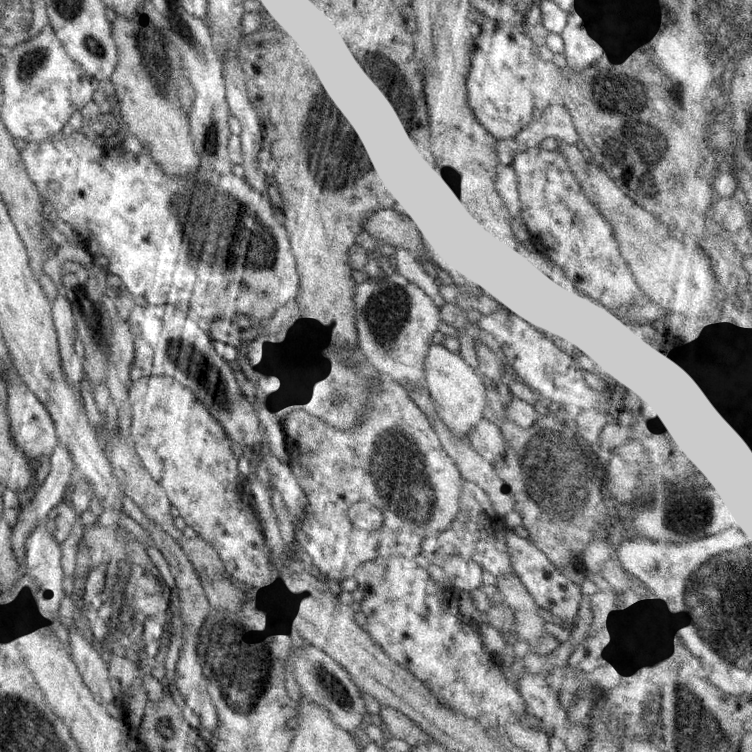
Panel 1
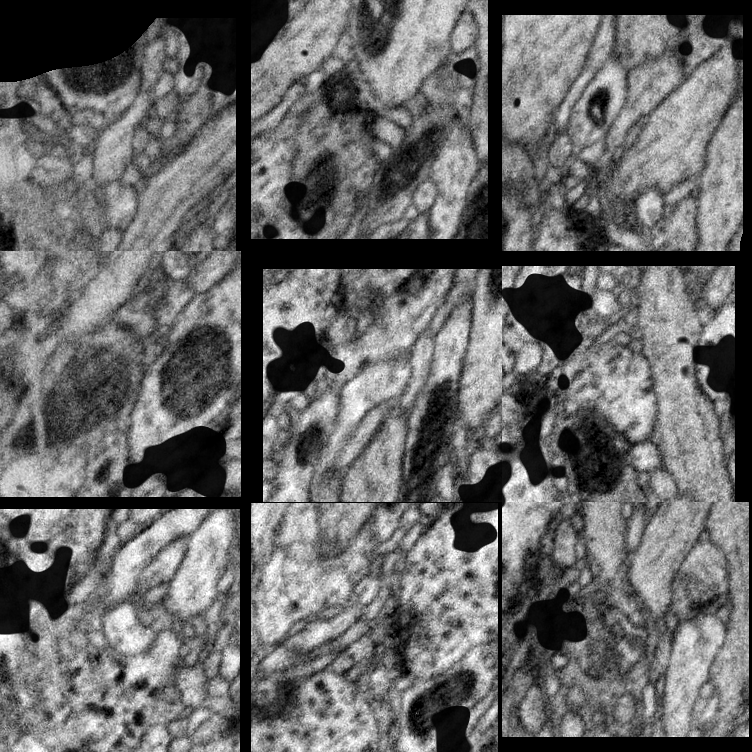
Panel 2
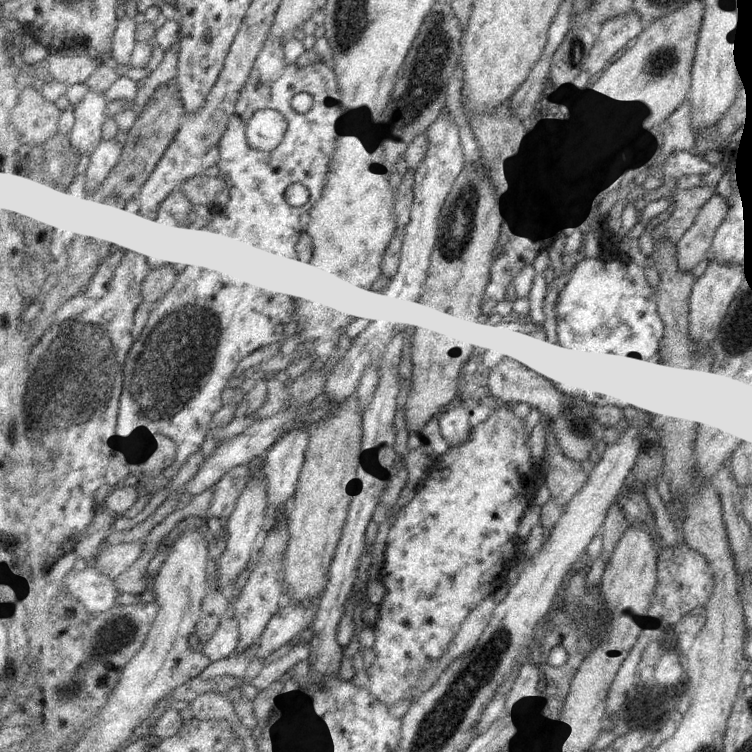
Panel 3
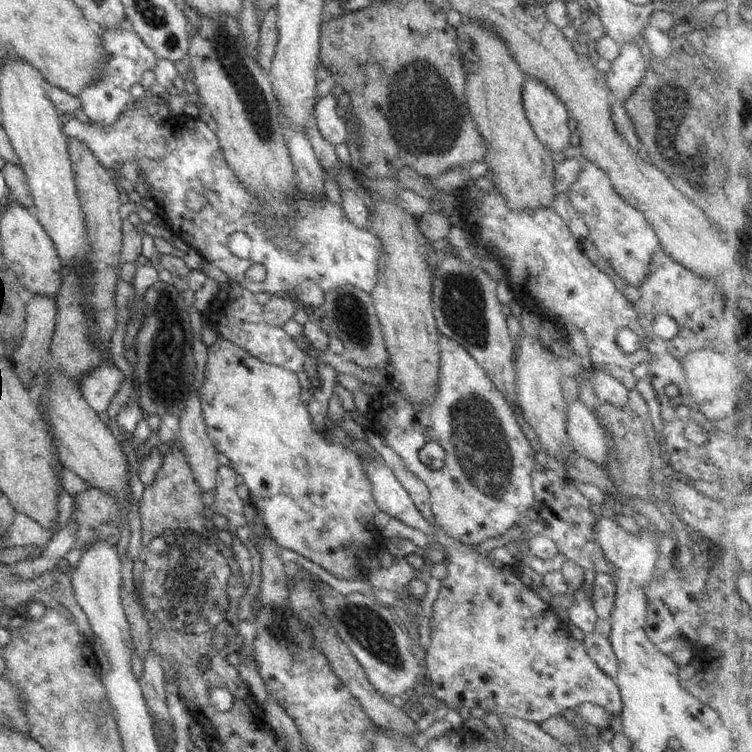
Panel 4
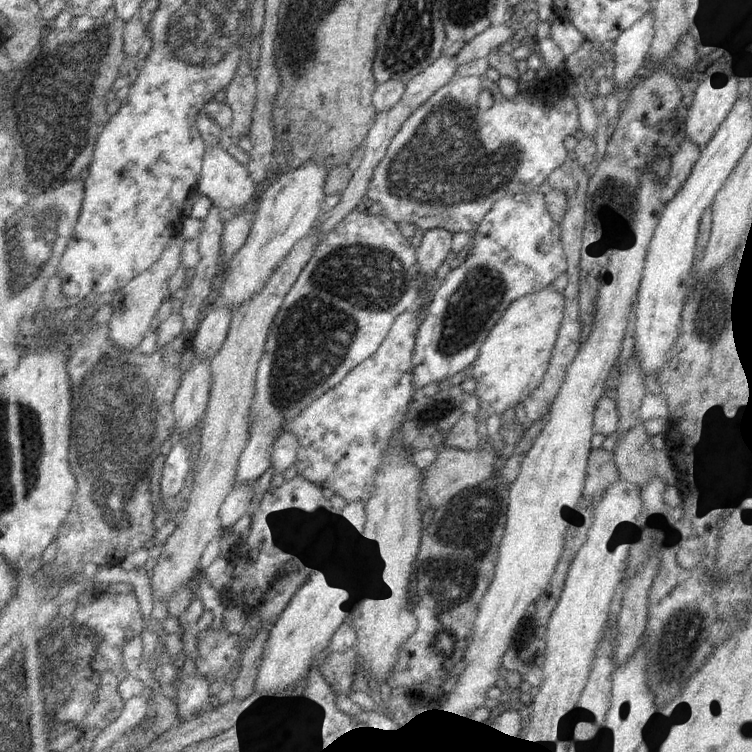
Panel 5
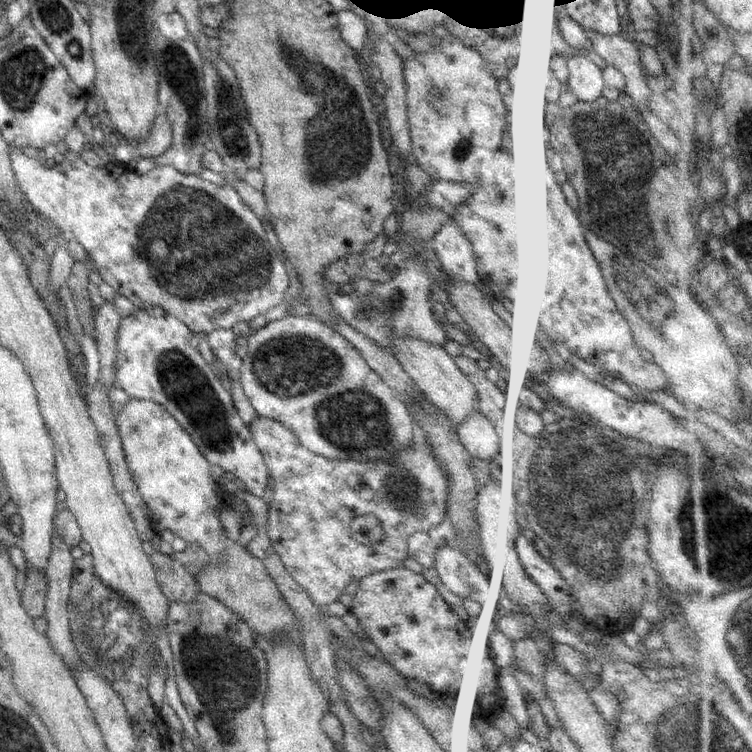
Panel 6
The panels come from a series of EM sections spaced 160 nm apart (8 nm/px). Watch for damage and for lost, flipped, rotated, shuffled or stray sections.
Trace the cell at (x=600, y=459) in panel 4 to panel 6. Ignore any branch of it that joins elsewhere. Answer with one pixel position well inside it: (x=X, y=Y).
(x=474, y=434)

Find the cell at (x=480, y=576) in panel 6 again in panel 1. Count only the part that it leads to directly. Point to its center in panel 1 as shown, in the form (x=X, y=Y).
(x=463, y=574)

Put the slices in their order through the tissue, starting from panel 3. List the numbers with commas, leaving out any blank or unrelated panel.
3, 2, 4, 1, 6, 5

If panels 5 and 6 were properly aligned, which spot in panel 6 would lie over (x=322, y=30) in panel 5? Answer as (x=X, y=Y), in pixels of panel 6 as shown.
(x=316, y=114)

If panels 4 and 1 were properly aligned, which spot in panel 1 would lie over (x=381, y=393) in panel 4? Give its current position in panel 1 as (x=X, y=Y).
(x=312, y=426)

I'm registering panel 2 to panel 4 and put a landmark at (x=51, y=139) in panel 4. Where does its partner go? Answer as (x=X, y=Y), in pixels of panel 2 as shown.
(x=706, y=214)

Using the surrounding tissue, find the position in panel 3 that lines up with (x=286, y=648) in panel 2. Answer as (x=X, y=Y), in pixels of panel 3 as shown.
(x=270, y=622)

